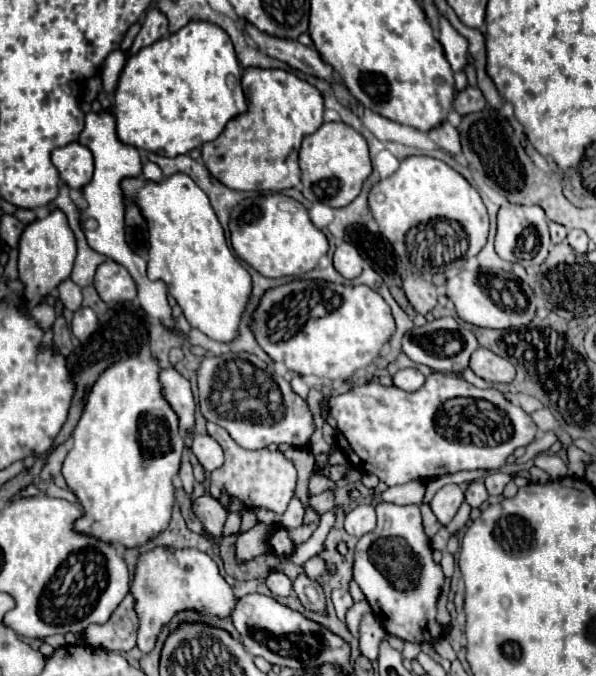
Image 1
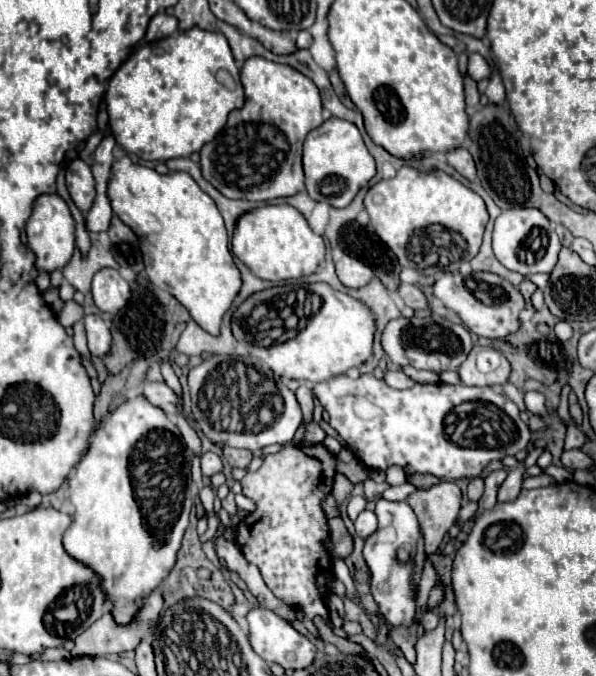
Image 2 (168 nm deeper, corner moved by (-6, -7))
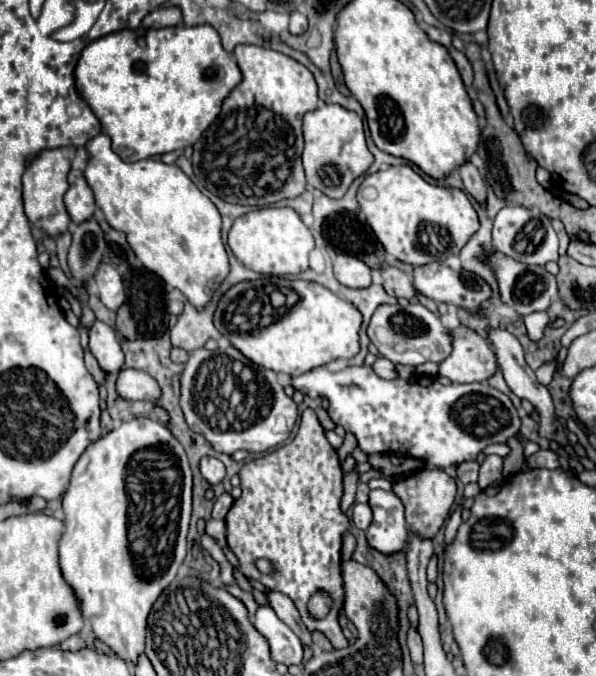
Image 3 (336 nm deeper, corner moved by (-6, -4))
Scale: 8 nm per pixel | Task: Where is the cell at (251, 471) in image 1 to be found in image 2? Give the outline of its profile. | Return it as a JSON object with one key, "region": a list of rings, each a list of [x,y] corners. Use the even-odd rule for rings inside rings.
{"region":[[[323,443],[285,445],[281,451],[267,455],[255,473],[247,473],[241,479],[243,495],[257,505],[257,511],[237,527],[237,547],[247,561],[261,569],[261,575],[275,597],[303,613],[301,621],[313,637],[319,637],[313,617],[321,615],[335,635],[347,639],[343,629],[333,627],[325,605],[325,595],[329,593],[333,577],[333,563],[325,549],[329,523],[323,511],[323,501],[331,493],[337,473],[335,465],[335,455]]]}

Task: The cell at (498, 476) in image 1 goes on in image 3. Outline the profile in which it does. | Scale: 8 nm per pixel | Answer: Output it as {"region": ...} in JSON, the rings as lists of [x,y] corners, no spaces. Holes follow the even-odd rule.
{"region":[[[495,454],[487,456],[481,464],[481,470],[479,470],[479,488],[485,490],[493,482],[501,482],[503,480],[501,470],[503,470],[503,458],[495,456]]]}

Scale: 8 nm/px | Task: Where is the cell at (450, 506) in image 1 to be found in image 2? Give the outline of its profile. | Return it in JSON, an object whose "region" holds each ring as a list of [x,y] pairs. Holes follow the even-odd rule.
{"region":[[[441,481],[429,489],[417,489],[407,503],[413,507],[421,535],[425,539],[425,555],[433,555],[447,531],[455,525],[461,507],[461,489],[451,481]]]}

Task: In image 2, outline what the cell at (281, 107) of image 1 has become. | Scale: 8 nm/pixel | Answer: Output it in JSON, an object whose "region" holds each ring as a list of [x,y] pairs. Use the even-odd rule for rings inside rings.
{"region":[[[259,55],[249,57],[241,69],[241,83],[245,87],[245,105],[233,109],[225,127],[217,137],[205,143],[199,151],[201,155],[201,173],[221,195],[229,199],[247,199],[247,201],[269,201],[279,197],[291,197],[305,189],[305,177],[301,167],[301,149],[305,135],[323,123],[321,97],[315,83],[289,65],[281,65]]]}

